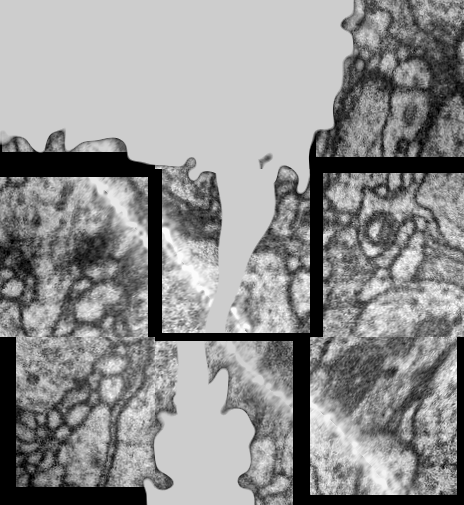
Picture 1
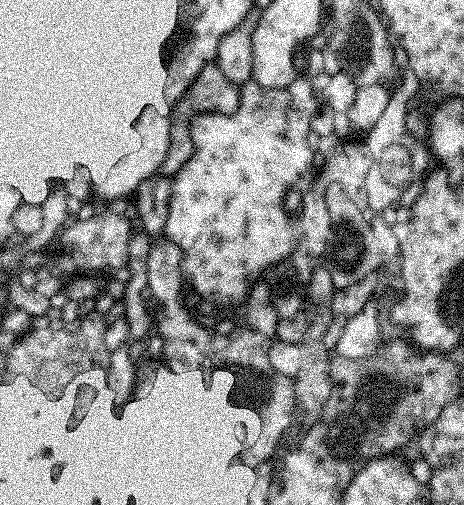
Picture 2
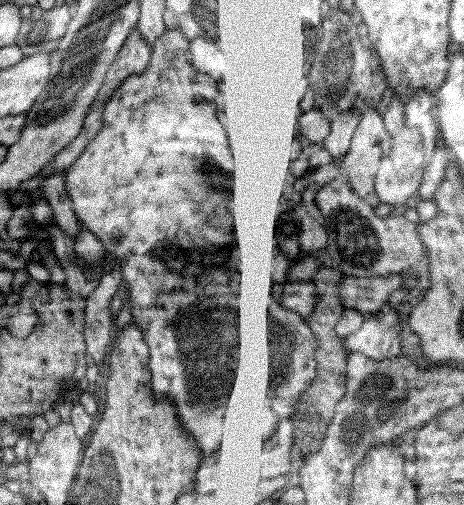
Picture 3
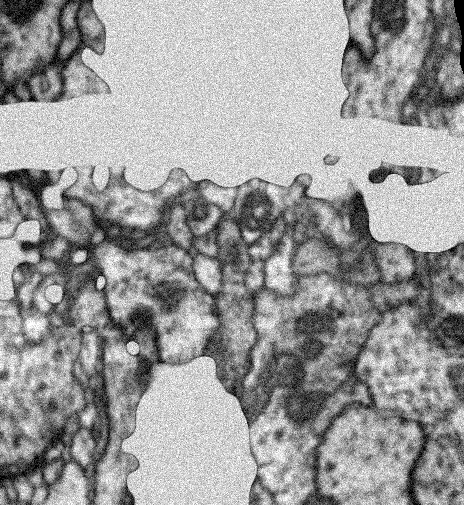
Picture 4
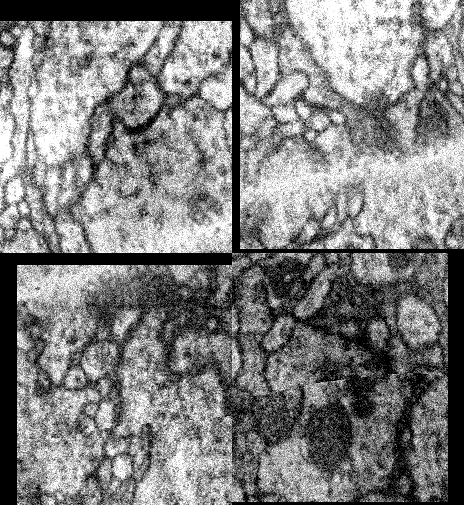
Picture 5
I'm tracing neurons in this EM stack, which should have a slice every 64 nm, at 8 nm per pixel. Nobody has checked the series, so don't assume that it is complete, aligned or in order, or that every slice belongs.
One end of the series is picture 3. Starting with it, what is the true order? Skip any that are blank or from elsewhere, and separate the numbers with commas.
3, 2, 4, 1, 5

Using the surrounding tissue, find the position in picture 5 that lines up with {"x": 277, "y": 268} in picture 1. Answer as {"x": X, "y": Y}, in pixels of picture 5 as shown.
{"x": 231, "y": 342}

